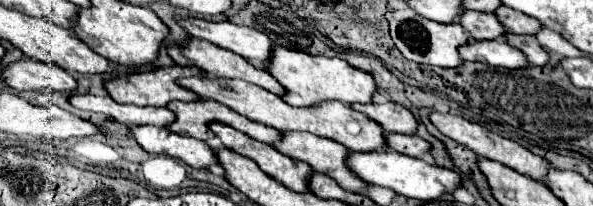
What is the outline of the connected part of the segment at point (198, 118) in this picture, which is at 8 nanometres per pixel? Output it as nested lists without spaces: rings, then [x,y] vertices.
[[[203,98],[193,100],[193,102],[179,102],[179,100],[175,102],[173,100],[171,104],[167,104],[167,108],[171,112],[175,112],[173,124],[169,124],[167,128],[181,136],[207,140],[213,136],[213,132],[209,130],[209,124],[221,122],[231,128],[237,128],[239,132],[243,132],[255,140],[267,142],[267,144],[273,144],[275,140],[279,140],[279,130],[267,128],[265,124],[259,124],[253,120],[247,120],[239,112],[235,112],[215,100],[203,100]]]

